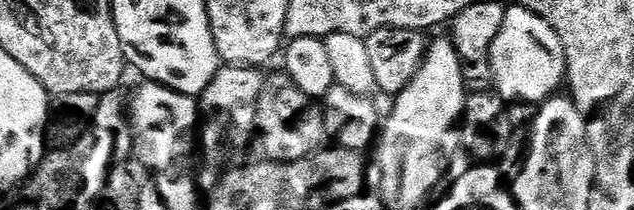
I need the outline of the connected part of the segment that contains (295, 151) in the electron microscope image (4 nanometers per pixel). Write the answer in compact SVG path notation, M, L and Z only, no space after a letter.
M278 72L269 74L261 99L257 102L256 137L261 137L264 157L271 162L290 162L303 160L309 154L315 154L326 145L325 111L307 92L299 89L288 74Z

